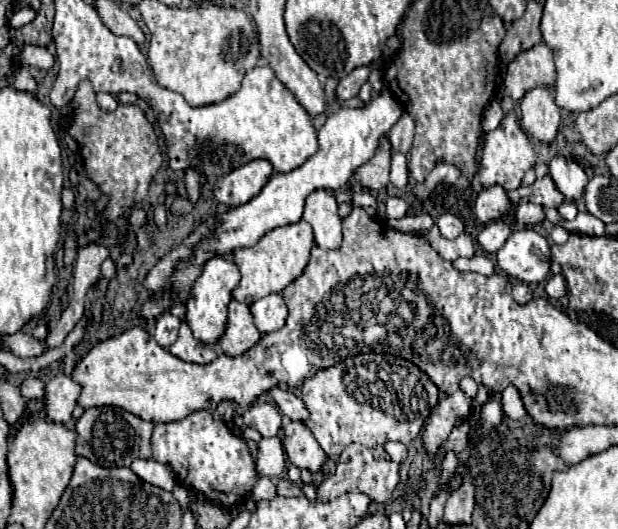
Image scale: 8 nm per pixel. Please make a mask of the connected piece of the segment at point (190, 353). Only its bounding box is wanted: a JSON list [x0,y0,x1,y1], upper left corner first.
[167,323,213,365]

